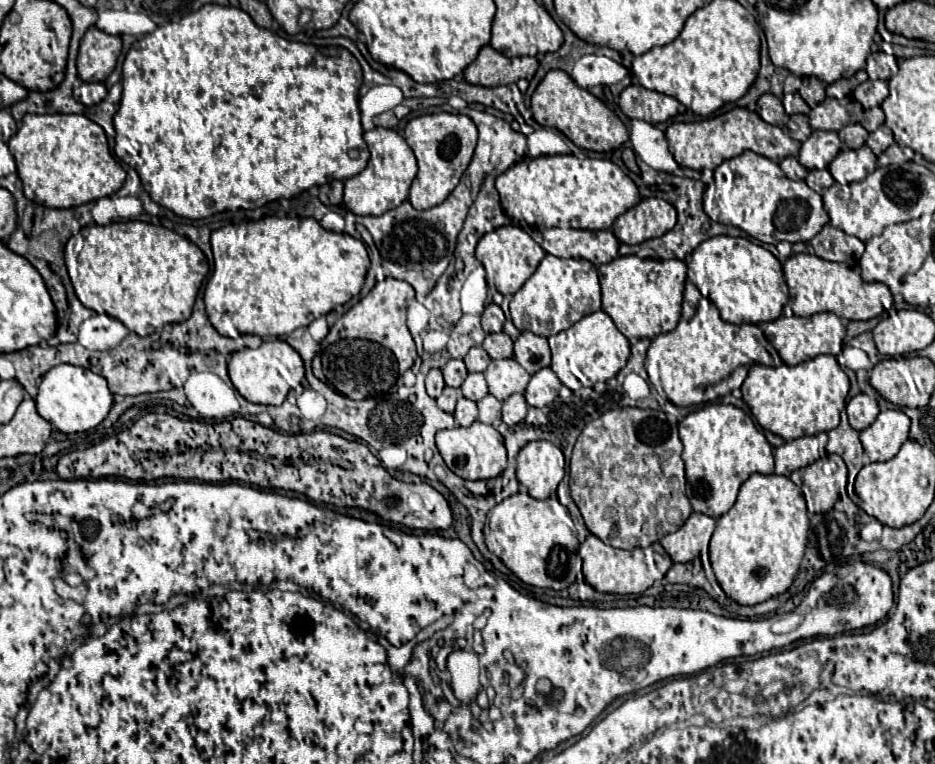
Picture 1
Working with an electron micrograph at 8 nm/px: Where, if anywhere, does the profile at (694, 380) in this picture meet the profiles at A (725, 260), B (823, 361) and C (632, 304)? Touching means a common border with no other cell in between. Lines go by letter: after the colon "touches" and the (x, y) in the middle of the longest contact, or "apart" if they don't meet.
A: touches (722, 318)
B: touches (760, 364)
C: touches (663, 332)

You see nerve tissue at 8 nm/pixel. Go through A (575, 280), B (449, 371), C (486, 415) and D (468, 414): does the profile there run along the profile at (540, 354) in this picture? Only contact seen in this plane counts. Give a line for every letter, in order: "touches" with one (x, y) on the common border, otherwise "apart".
A: touches (534, 333)
B: apart
C: apart
D: apart

